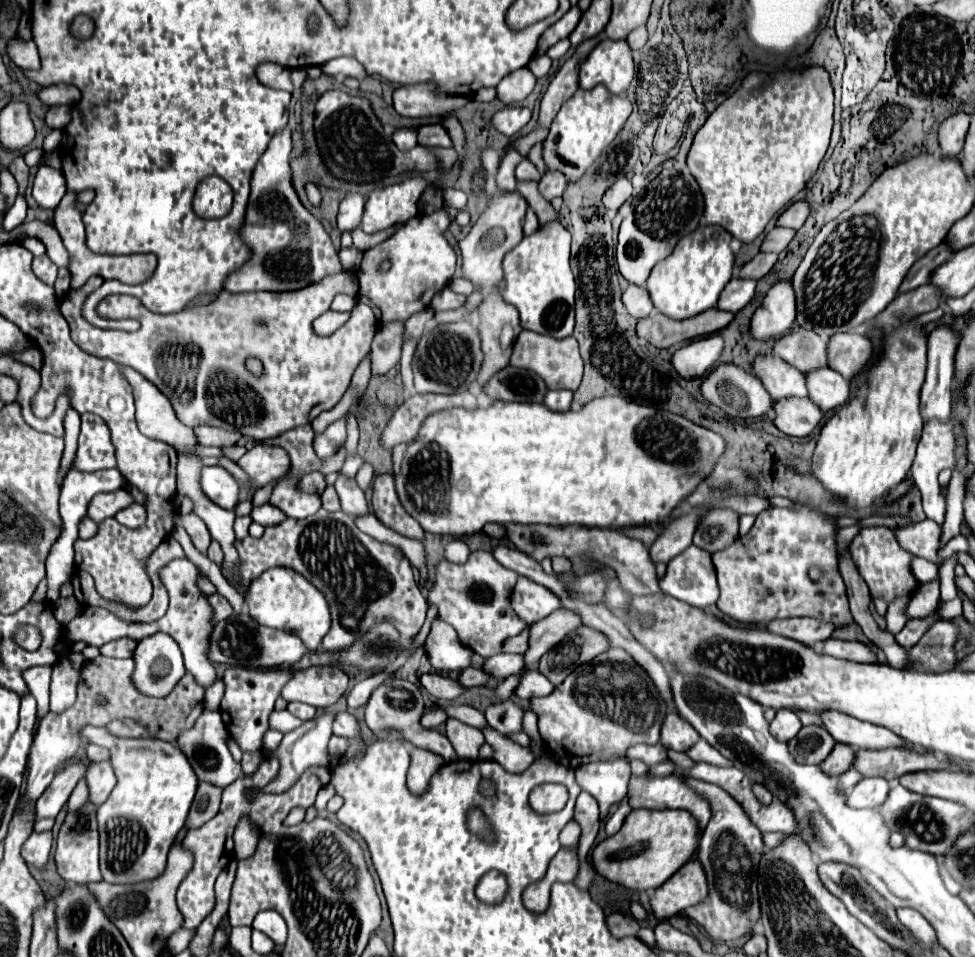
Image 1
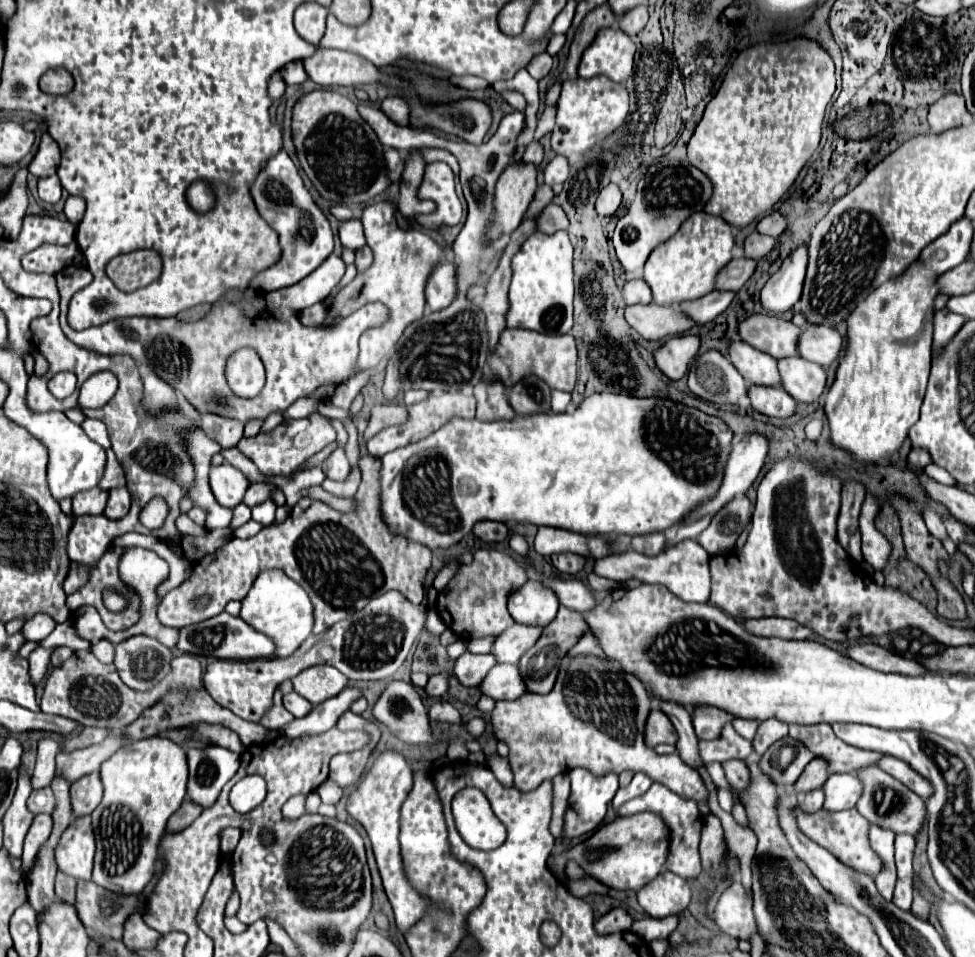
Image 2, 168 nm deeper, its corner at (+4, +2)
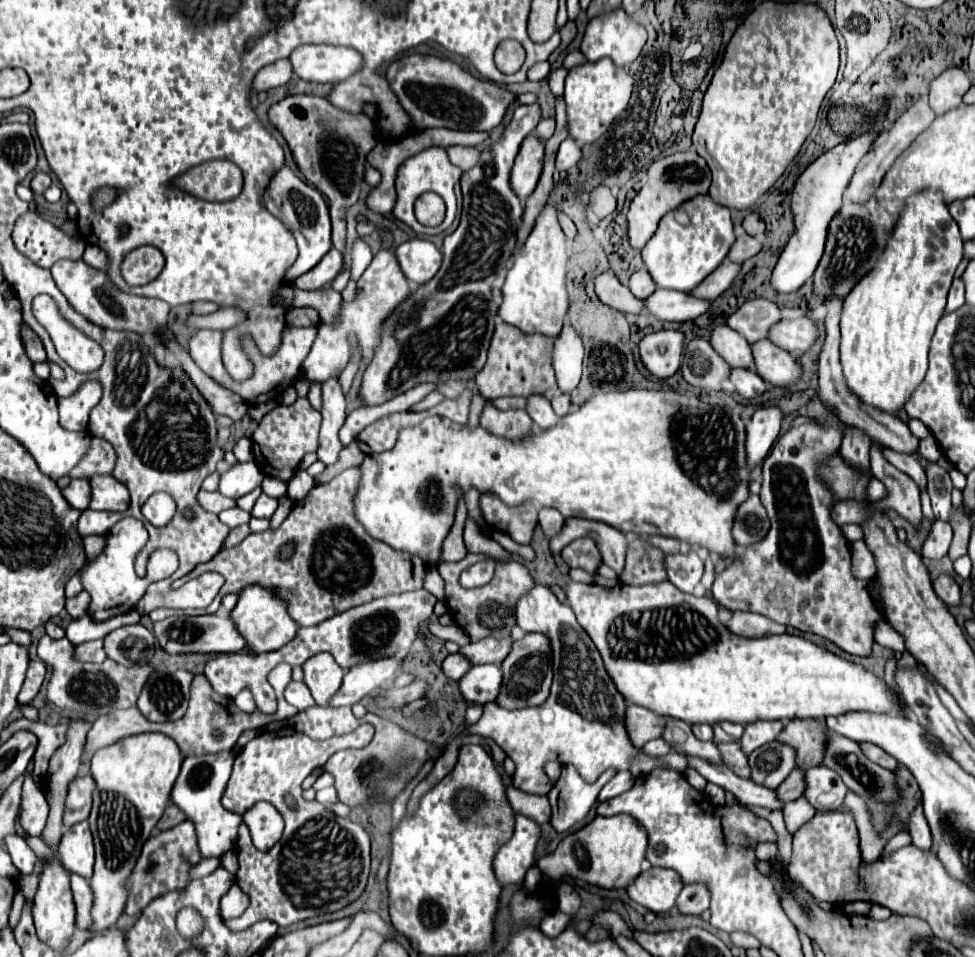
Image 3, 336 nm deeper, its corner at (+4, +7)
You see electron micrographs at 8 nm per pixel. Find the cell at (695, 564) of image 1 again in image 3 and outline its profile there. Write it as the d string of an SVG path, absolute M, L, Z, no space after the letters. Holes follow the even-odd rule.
M690 549L688 553L666 555L664 567L668 573L668 581L684 593L692 593L704 575L704 561L696 549Z

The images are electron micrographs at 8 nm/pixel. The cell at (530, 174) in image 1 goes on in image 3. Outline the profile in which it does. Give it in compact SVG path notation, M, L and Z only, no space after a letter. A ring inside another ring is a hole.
M542 119L542 121L538 123L534 135L536 135L542 143L546 143L546 141L552 137L552 133L554 133L554 125L556 125L554 119Z

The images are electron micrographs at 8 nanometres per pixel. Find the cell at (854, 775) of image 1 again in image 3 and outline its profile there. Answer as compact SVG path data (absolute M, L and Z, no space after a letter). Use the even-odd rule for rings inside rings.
M800 797L792 803L788 803L784 807L784 821L786 821L786 827L790 833L796 833L806 821L810 821L814 817L814 809L812 805L808 805L808 799L806 797Z

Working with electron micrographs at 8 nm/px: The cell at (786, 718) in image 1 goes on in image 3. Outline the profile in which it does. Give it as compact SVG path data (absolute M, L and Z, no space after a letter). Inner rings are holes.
M754 721L744 725L744 735L740 739L740 745L746 755L750 755L756 747L774 741L780 735L780 729L784 729L782 721Z

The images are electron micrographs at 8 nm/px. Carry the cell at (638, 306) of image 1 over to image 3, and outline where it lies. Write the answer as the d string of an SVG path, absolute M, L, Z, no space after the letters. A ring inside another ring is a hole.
M646 269L636 271L636 273L630 277L628 287L630 287L632 295L638 297L638 299L648 299L648 297L652 295L652 291L656 289L656 285L654 285L654 281L652 281L652 277L648 275Z

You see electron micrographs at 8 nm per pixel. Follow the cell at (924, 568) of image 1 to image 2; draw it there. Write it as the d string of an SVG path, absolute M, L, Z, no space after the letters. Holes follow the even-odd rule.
M867 494L860 513L860 534L862 534L862 554L874 570L882 570L890 556L890 542L876 530L874 518L880 506L876 498Z

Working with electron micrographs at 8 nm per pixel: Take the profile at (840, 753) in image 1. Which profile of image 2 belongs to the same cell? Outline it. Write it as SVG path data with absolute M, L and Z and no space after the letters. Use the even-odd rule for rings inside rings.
M814 758L806 768L804 772L800 774L800 778L794 782L794 790L796 792L810 792L810 790L816 790L822 786L824 778L828 778L828 764L824 764L824 760L820 758Z

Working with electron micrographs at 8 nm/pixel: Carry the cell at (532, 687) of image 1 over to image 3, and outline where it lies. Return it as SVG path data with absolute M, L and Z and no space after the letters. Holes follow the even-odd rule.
M474 665L462 679L460 691L470 703L488 703L500 695L502 673L500 665Z

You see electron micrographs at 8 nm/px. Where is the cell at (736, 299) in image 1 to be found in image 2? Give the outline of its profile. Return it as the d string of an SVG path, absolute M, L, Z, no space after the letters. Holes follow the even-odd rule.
M712 292L706 294L704 298L696 298L696 302L680 302L678 310L682 314L686 314L692 322L696 322L698 326L712 322L718 314L722 314L730 302L734 298L734 292Z

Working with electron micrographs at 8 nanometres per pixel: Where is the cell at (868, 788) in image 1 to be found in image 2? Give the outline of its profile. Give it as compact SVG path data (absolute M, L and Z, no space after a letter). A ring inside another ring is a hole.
M830 774L822 786L824 790L824 810L836 812L854 808L860 798L860 780L854 774Z

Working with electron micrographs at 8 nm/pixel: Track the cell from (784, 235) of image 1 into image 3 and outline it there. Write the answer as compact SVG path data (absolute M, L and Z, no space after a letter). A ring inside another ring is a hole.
M742 231L736 237L736 243L732 245L732 249L728 253L728 259L736 261L736 263L744 263L746 259L754 257L756 253L760 253L760 249L762 249L762 241Z

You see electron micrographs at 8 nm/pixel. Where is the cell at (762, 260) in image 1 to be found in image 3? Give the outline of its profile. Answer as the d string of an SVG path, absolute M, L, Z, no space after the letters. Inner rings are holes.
M728 261L728 263L722 263L722 265L716 269L716 273L712 273L712 277L706 277L706 279L702 281L702 285L698 285L698 287L692 291L692 295L700 297L700 299L710 299L710 301L714 301L716 297L720 297L720 295L734 283L734 279L738 277L740 269L742 269L740 263L730 263L730 261Z

